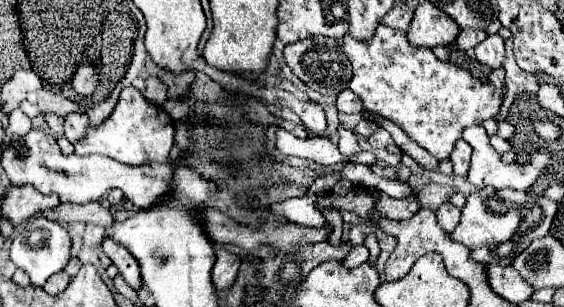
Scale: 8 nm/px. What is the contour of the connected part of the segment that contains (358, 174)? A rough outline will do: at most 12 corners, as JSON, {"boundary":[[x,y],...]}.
{"boundary":[[345,164],[341,176],[353,184],[371,186],[375,174],[369,166]]}

